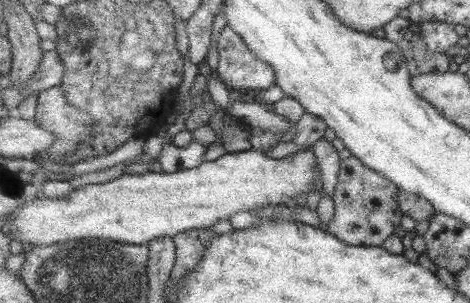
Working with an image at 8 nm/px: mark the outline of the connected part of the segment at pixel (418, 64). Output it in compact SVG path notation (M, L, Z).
M398 17L385 25L384 30L385 38L402 48L413 76L433 72L446 73L451 70L451 62L445 54L428 52L419 24L414 24L407 18Z

